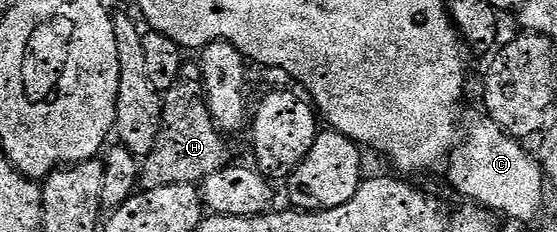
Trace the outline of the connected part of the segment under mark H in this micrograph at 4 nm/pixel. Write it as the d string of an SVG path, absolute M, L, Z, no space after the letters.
M179 78L165 88L162 125L168 127L160 127L154 148L141 164L140 183L143 188L162 187L166 183L198 185L231 162L226 155L226 148L218 140L222 132L210 116L201 82L197 78L184 78Z

